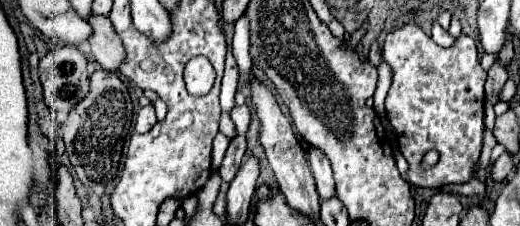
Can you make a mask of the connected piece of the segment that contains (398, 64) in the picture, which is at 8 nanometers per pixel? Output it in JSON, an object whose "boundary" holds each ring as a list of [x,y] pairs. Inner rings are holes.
{"boundary":[[[403,24],[399,28],[393,28],[385,36],[383,44],[383,60],[391,66],[393,72],[393,82],[389,88],[389,96],[385,100],[385,112],[389,116],[389,124],[393,126],[397,140],[399,140],[399,150],[409,162],[409,172],[407,180],[413,186],[427,186],[427,188],[439,188],[443,184],[463,184],[469,182],[475,170],[475,164],[479,162],[481,156],[481,146],[483,146],[483,86],[487,80],[487,72],[481,68],[479,58],[477,58],[477,46],[475,40],[461,34],[451,48],[437,46],[431,36],[427,36],[421,26],[417,24]],[[427,150],[437,150],[439,152],[439,162],[429,168],[421,170],[419,162]]]}

